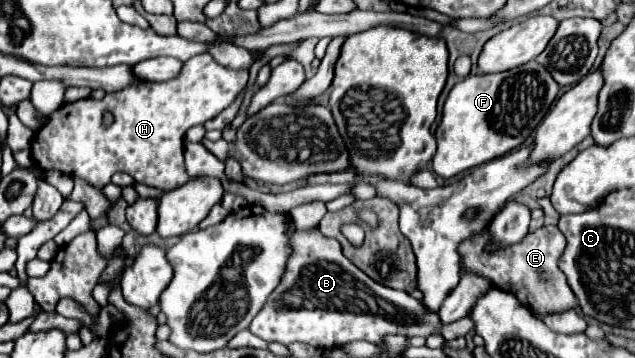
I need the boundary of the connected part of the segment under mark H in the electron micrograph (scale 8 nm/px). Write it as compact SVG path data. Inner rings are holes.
M198 54L184 63L178 74L178 78L168 82L147 82L139 86L128 86L112 94L97 100L84 98L70 104L62 104L52 116L44 118L44 126L34 134L32 140L32 158L34 164L42 170L58 170L66 176L78 176L90 182L96 188L104 188L110 182L110 176L116 172L130 174L136 182L160 188L160 190L172 190L188 180L186 168L184 168L184 134L188 128L196 124L204 124L218 116L224 108L228 108L238 92L248 84L248 70L231 70L214 61L208 54ZM104 112L110 112L114 116L114 122L110 126L104 126Z

